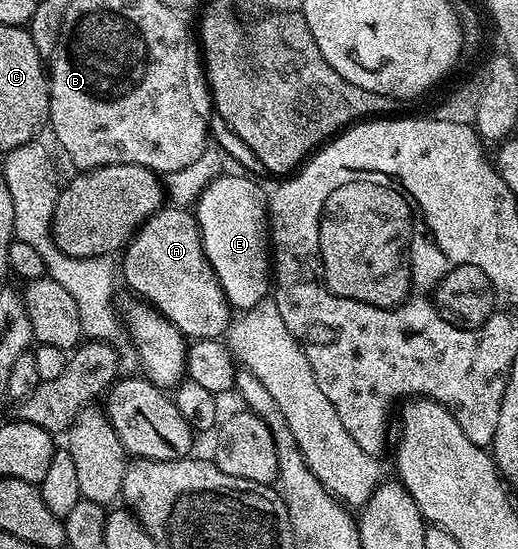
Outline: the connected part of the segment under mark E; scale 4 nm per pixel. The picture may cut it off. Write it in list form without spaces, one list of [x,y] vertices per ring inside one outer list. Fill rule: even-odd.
[[[224,173],[199,194],[199,200],[193,205],[193,214],[205,257],[209,265],[213,265],[213,273],[217,273],[217,281],[232,308],[242,313],[268,298],[273,287],[273,248],[269,242],[269,199],[265,191],[263,195],[262,189],[243,175]]]

